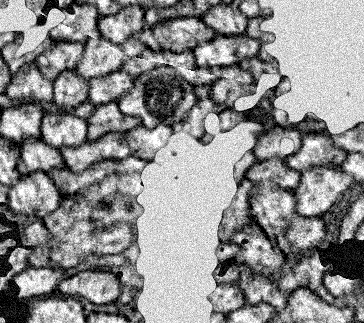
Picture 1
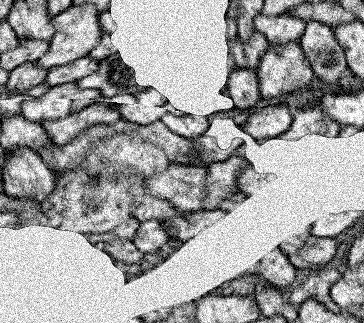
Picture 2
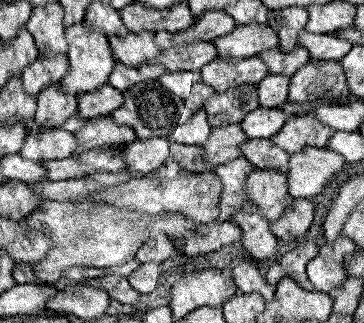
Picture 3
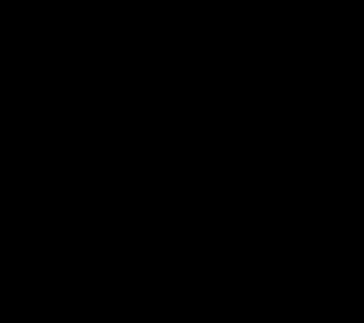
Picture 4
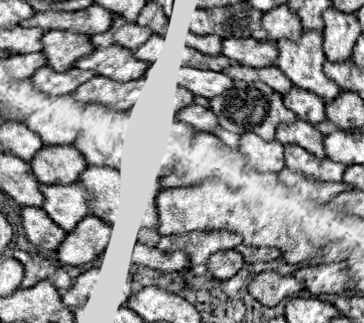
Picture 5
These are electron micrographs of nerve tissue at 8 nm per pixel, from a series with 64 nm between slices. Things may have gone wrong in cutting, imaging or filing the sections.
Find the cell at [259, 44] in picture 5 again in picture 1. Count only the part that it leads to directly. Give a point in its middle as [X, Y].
[115, 29]

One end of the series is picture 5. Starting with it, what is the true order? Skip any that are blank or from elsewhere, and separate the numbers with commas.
5, 3, 2, 1

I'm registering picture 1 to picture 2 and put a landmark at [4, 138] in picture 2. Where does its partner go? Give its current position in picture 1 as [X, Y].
[24, 165]

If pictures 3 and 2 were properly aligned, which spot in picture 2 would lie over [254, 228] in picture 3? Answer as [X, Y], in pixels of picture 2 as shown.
[276, 262]

